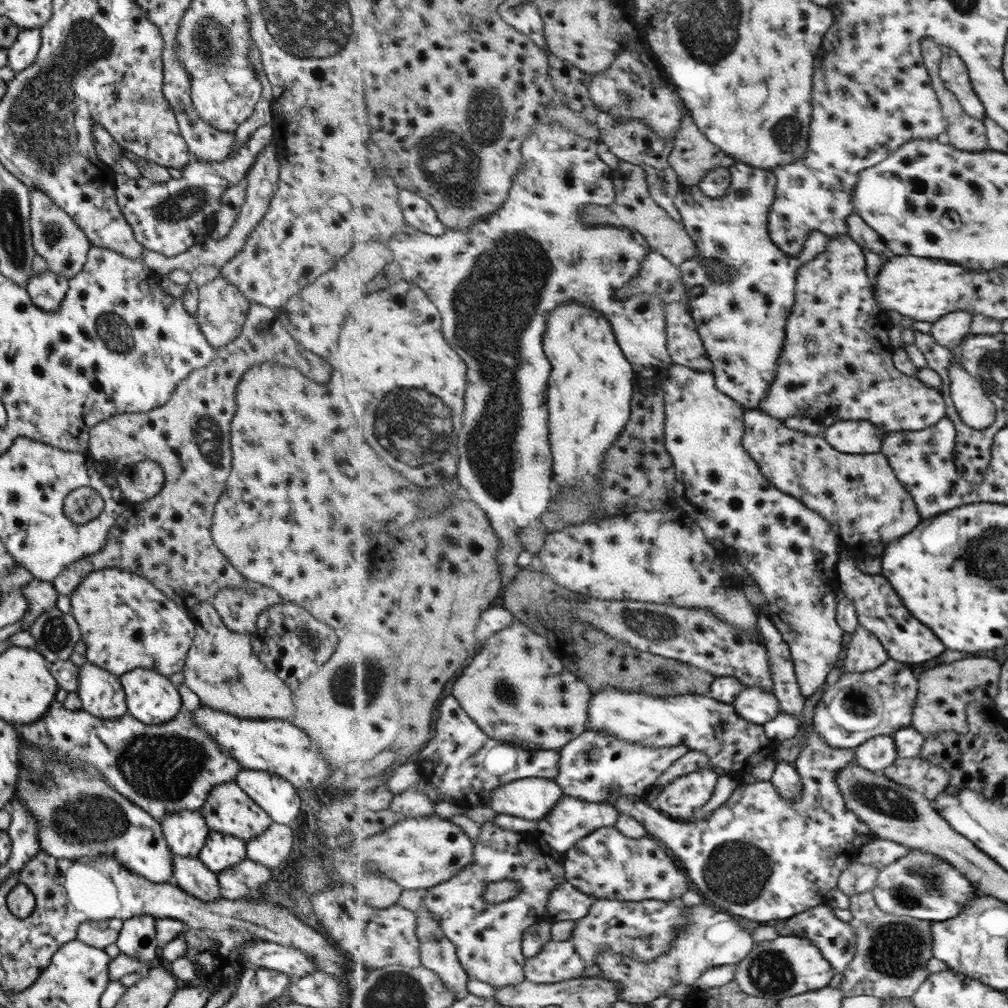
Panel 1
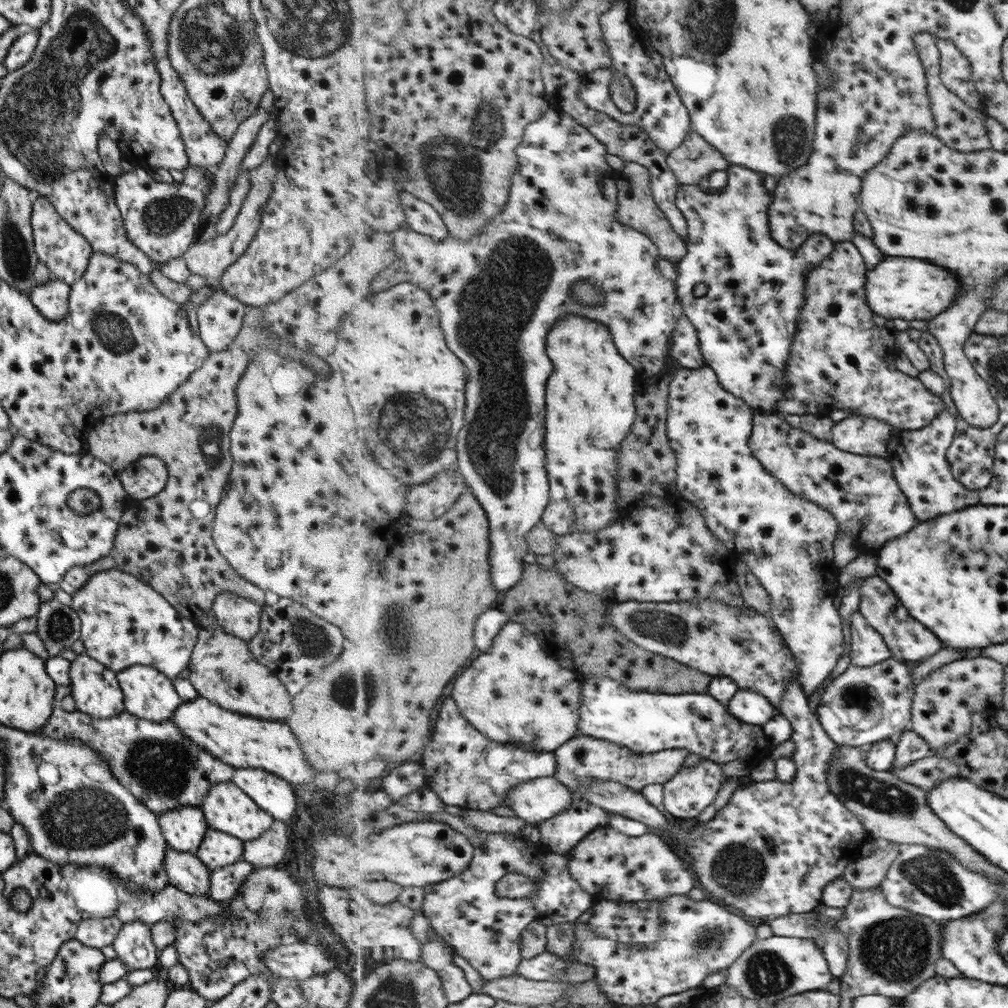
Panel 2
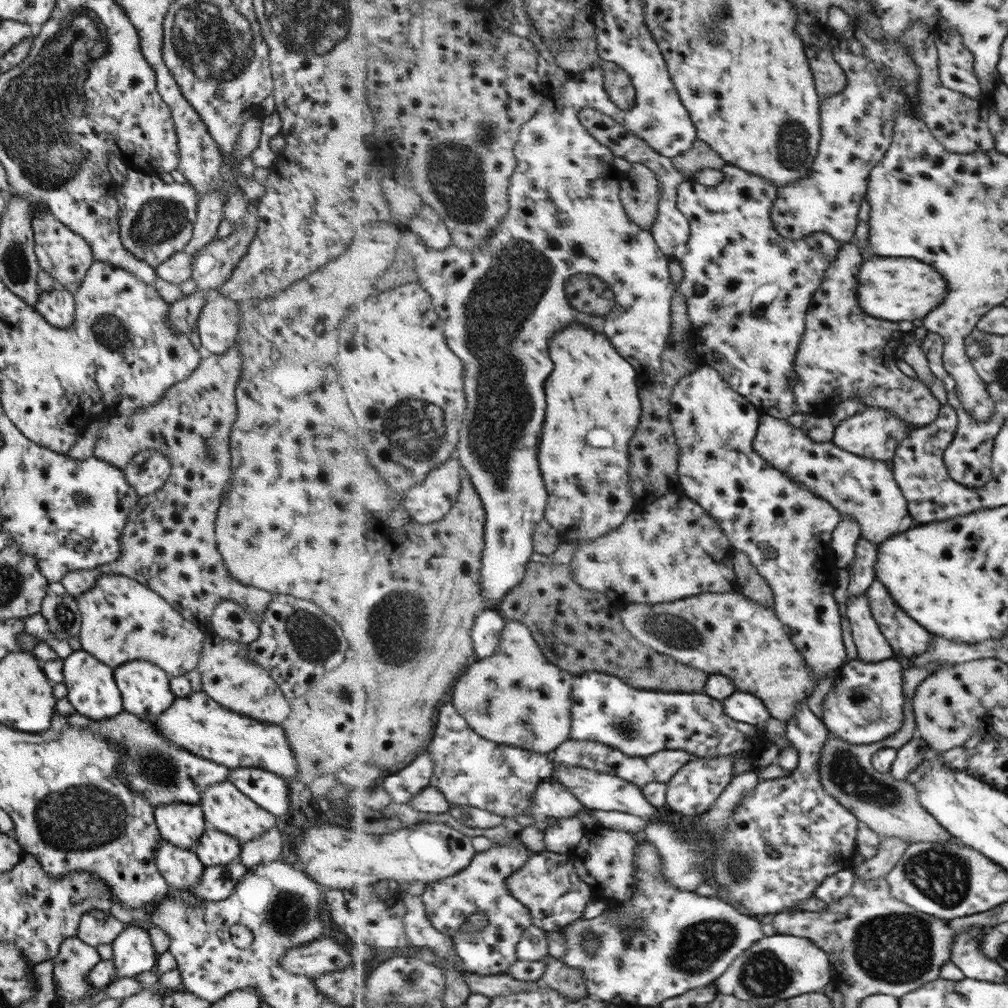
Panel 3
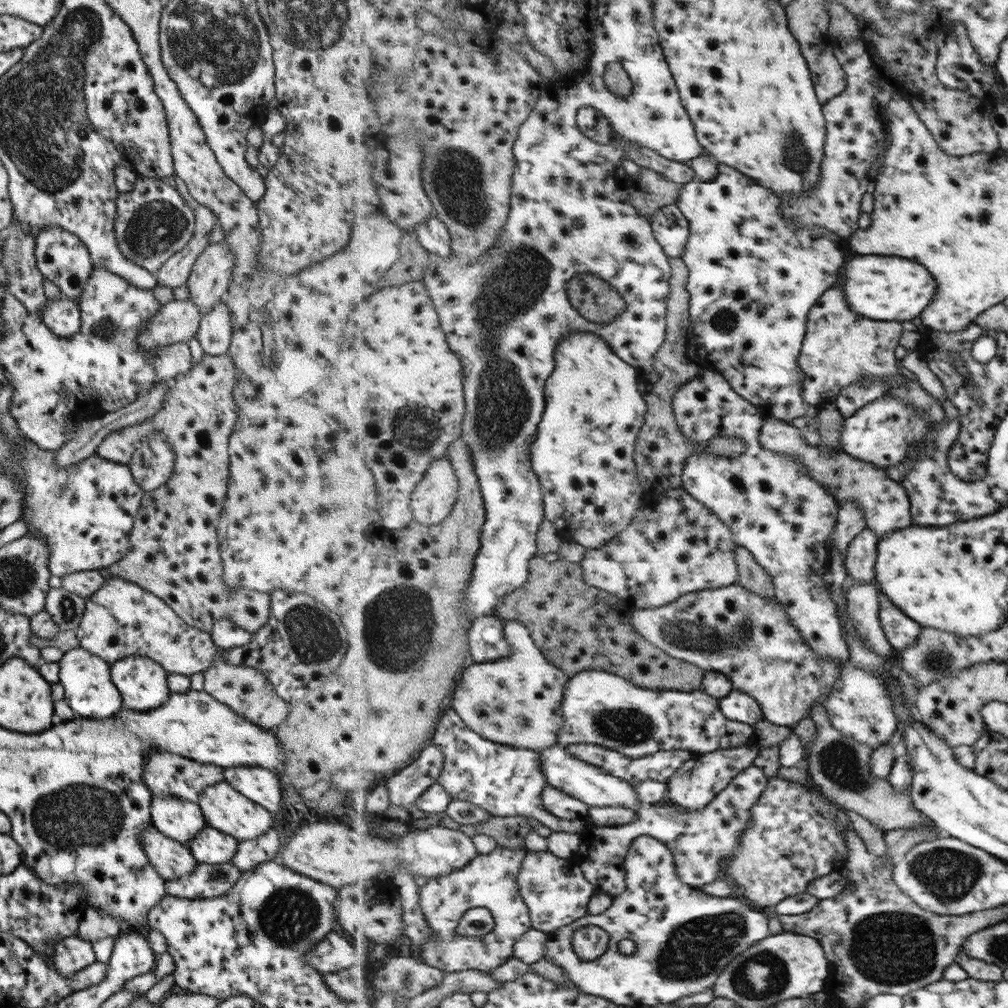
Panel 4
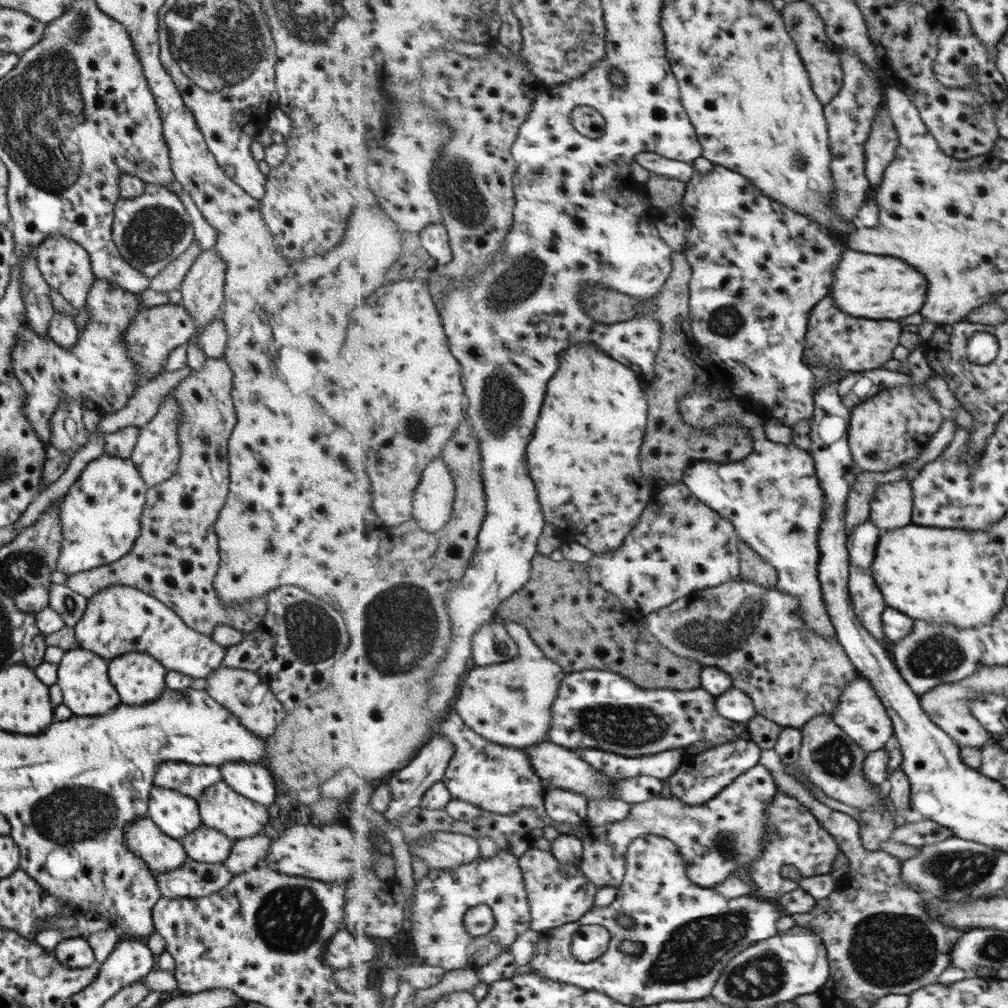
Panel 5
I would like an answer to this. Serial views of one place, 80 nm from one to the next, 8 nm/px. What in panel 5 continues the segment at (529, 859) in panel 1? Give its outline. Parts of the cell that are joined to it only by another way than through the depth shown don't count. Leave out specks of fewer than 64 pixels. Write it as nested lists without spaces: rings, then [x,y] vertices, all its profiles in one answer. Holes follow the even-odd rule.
[[[499,850],[494,857],[480,857],[455,869],[431,870],[415,888],[410,933],[417,956],[424,960],[424,964],[441,967],[449,972],[460,969],[479,970],[499,957],[503,951],[511,950],[519,936],[532,929],[530,897],[525,882],[520,856],[515,856],[515,853],[509,851]],[[480,904],[488,904],[492,908],[496,925],[489,934],[473,936],[465,929],[464,916],[470,908]]]

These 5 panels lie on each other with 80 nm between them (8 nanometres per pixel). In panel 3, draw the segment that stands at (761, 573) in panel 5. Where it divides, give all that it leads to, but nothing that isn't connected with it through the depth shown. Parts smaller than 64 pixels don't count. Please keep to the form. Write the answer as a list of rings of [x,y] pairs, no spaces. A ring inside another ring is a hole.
[[[738,551],[734,556],[734,567],[738,576],[739,592],[763,606],[774,606],[775,594],[767,579],[759,574],[746,552]]]

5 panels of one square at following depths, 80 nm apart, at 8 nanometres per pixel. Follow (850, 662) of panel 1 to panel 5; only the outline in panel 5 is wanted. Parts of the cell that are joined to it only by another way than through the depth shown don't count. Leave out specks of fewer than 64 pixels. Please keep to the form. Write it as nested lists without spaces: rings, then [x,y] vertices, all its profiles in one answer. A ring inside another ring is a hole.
[[[851,564],[850,592],[858,619],[881,644],[885,644],[886,634],[882,616],[888,604],[885,604],[885,598],[881,590],[877,588],[877,582],[871,569]]]

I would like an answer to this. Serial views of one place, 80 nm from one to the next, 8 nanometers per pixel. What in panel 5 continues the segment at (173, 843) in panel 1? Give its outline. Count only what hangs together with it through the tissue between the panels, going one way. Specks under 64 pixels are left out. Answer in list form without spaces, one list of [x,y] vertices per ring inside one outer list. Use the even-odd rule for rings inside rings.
[[[161,786],[151,787],[145,815],[176,841],[201,824],[196,799]]]

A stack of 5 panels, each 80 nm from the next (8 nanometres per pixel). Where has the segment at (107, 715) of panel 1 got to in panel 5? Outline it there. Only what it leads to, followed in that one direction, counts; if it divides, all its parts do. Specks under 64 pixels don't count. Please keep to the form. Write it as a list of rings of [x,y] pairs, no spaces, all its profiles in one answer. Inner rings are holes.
[[[87,649],[64,651],[56,668],[56,683],[62,692],[62,703],[77,716],[99,716],[107,714],[120,703],[117,691],[107,676],[108,660]]]

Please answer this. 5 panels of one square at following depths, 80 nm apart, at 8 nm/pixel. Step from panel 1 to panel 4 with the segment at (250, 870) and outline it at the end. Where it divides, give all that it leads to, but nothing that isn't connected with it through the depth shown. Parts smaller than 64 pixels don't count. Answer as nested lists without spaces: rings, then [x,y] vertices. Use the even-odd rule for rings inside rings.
[[[231,861],[223,864],[196,863],[191,874],[164,880],[167,895],[189,900],[213,898],[225,894],[242,872]]]

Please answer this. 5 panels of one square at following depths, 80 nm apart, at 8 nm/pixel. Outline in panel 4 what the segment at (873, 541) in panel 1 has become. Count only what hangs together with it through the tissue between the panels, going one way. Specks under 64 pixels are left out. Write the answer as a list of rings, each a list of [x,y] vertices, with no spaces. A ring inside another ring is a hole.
[[[765,417],[760,440],[763,449],[775,453],[791,454],[795,461],[807,467],[811,472],[811,477],[815,477],[815,480],[819,481],[831,496],[835,497],[840,506],[848,502],[856,502],[865,513],[867,527],[880,539],[892,532],[914,525],[912,504],[910,496],[907,495],[907,489],[899,481],[891,480],[886,468],[861,462],[847,452],[831,453],[831,450],[823,448],[823,445],[812,445],[795,425],[775,417]]]

